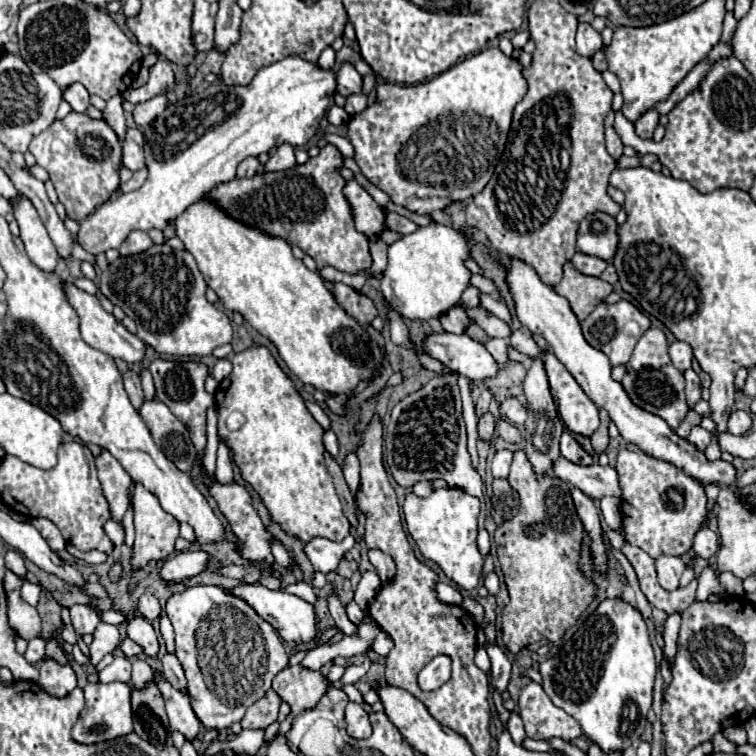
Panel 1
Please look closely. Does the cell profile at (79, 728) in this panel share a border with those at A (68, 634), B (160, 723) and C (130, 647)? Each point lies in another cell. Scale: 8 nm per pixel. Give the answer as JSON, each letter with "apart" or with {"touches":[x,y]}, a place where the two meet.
{"A":"apart","B":{"touches":[131,708]},"C":"apart"}

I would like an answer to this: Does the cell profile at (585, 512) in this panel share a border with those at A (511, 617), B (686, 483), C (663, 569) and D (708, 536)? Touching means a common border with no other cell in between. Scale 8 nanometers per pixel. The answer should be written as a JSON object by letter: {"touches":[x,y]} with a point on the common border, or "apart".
{"A":{"touches":[577,513]},"B":"apart","C":"apart","D":"apart"}

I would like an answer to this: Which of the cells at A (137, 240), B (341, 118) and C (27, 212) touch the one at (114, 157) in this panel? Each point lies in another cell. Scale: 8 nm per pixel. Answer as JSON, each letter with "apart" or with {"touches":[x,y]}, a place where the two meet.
{"A":"apart","B":"apart","C":"apart"}

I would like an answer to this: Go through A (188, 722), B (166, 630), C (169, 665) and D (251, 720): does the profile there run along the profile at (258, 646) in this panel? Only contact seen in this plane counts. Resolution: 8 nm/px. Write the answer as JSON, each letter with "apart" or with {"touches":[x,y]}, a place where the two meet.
{"A":{"touches":[193,709]},"B":{"touches":[173,631]},"C":{"touches":[183,671]},"D":{"touches":[253,703]}}

